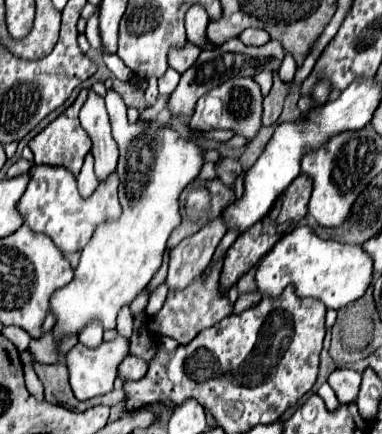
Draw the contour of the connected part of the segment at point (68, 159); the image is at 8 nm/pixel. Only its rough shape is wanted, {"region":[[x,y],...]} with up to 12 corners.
{"region":[[76,101],[28,147],[36,165],[80,173],[90,151]]}

